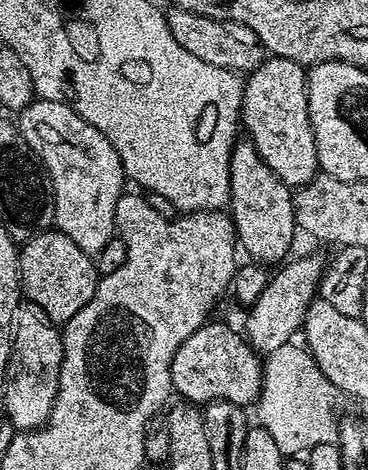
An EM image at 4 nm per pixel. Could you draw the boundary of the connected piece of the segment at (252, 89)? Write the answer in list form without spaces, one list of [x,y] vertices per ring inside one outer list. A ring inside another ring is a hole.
[[[269,56],[257,69],[247,74],[240,103],[242,129],[252,142],[252,148],[290,187],[301,187],[318,174],[318,151],[308,111],[308,78],[305,66],[285,57]]]

